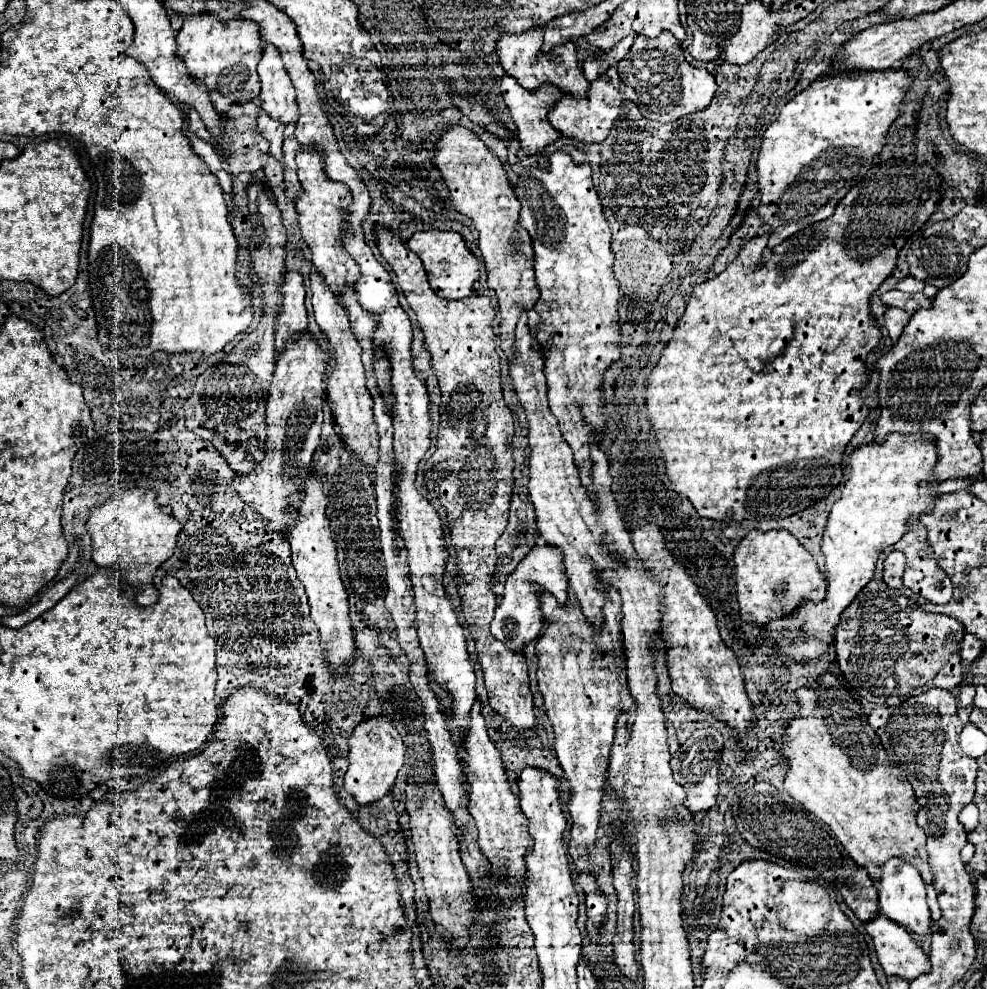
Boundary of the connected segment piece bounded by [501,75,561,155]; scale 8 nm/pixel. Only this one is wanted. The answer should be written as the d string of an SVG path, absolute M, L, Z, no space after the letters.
M505 75L501 79L501 95L503 95L503 99L505 99L505 103L507 103L510 113L513 115L513 120L517 127L518 140L521 141L521 145L523 145L523 149L525 149L527 155L541 153L545 145L549 145L549 143L553 143L557 139L559 133L549 125L545 113L559 99L559 93L561 91L557 91L557 87L551 85L551 83L543 83L541 87L529 91L529 89L521 87L517 83L517 79L511 77L511 75Z

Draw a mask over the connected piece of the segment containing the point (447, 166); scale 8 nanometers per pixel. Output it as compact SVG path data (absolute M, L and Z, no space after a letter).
M449 125L447 131L443 131L437 141L433 163L443 175L455 211L467 215L479 231L477 245L487 269L487 285L497 293L499 299L499 341L501 349L511 359L513 331L519 319L519 311L525 309L529 313L531 335L535 335L539 323L539 315L533 311L533 305L539 299L539 287L533 271L533 249L529 243L529 233L517 223L517 197L509 185L499 157L463 125Z

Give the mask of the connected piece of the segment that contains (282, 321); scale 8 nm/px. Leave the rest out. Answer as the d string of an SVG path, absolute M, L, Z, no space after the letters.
M285 271L285 281L281 285L283 293L283 309L277 317L277 337L275 347L279 353L285 351L285 343L289 337L307 331L307 311L305 311L305 287L303 277L297 271Z

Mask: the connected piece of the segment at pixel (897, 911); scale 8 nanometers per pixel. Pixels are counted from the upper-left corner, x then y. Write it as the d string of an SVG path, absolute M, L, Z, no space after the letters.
M891 857L883 865L881 877L875 879L875 887L879 891L881 913L885 913L895 923L903 923L903 927L907 927L913 933L925 935L929 931L931 913L929 913L929 907L927 907L927 901L925 901L925 883L923 883L915 865L911 865L903 857Z

